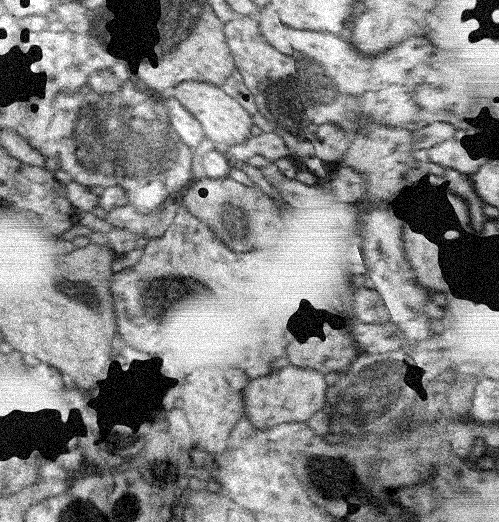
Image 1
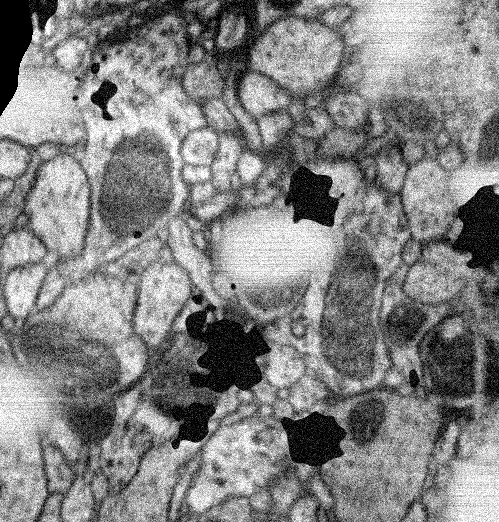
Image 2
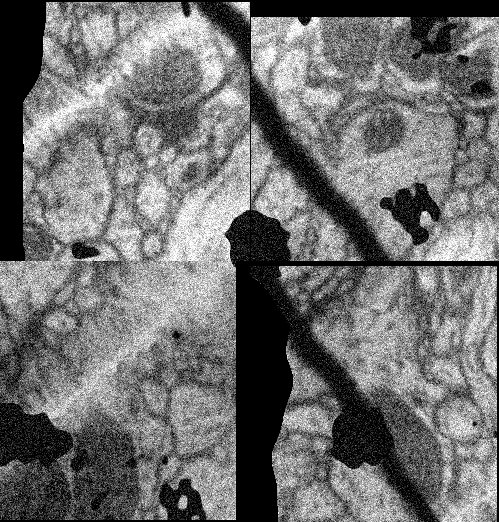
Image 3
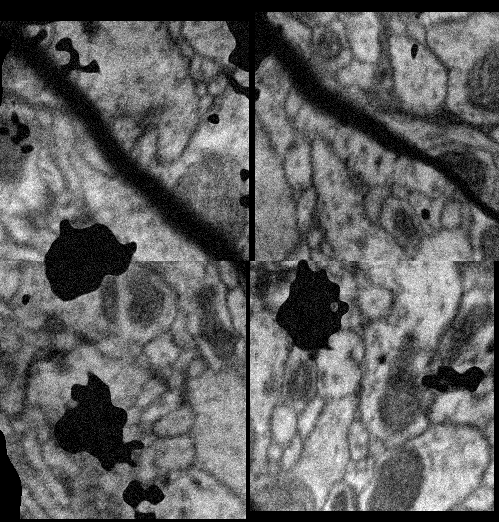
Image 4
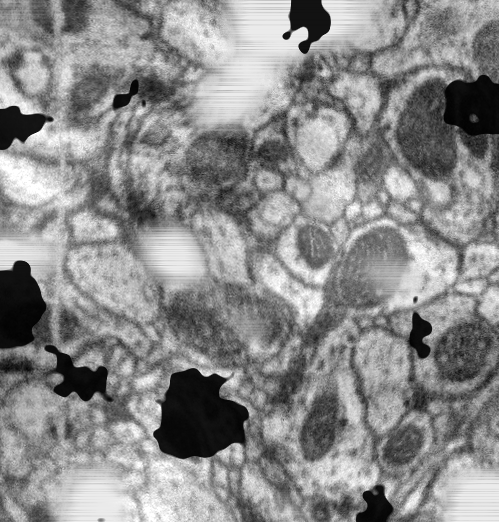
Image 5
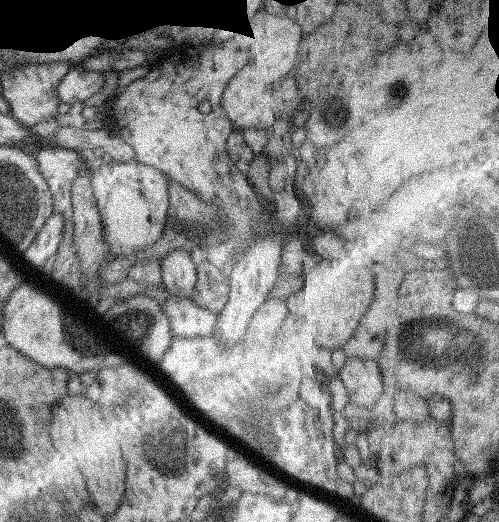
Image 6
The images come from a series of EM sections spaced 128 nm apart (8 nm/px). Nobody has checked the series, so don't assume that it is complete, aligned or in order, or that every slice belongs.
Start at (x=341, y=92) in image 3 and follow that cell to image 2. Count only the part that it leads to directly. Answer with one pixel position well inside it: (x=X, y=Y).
(x=310, y=389)

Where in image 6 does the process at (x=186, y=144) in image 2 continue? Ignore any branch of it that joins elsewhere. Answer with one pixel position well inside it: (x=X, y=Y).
(x=134, y=197)

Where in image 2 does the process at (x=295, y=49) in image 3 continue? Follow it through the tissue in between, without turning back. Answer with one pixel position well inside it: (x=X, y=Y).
(x=285, y=363)

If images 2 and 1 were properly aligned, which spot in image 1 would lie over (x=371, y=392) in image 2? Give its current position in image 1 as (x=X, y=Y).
(x=122, y=313)

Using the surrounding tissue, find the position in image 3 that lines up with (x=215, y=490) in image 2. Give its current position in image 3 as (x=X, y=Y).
(x=286, y=216)

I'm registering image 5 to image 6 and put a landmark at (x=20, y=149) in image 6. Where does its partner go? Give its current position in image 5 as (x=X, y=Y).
(x=402, y=65)

